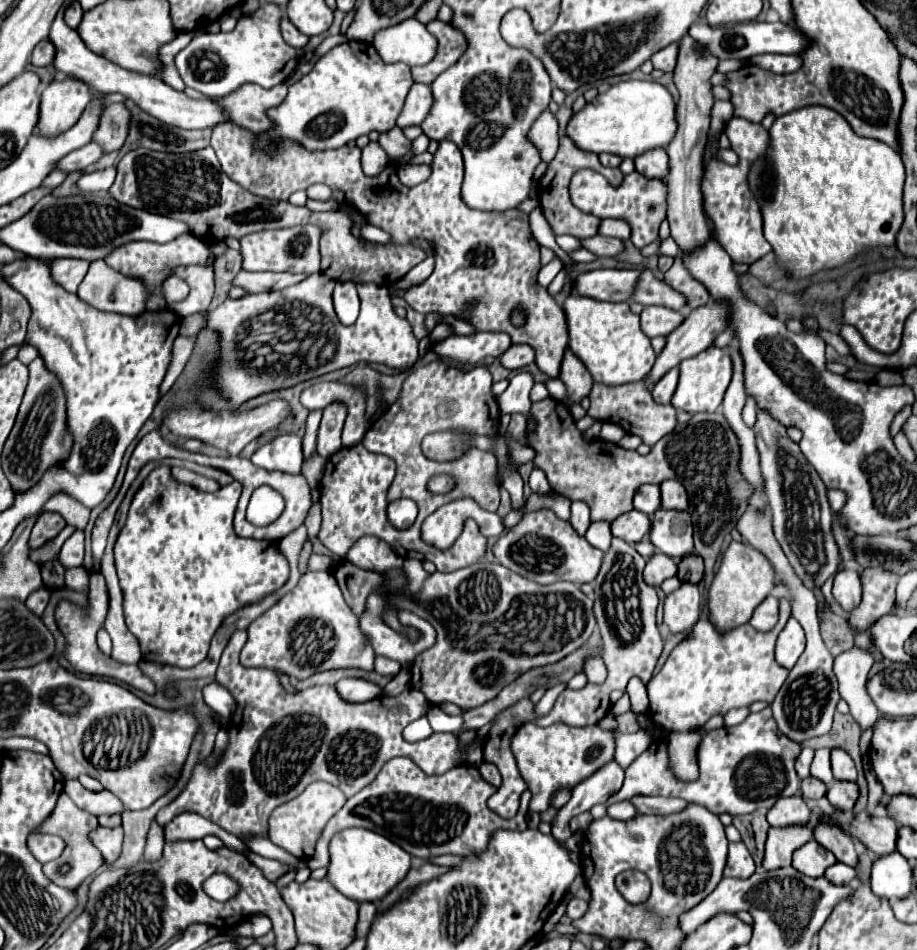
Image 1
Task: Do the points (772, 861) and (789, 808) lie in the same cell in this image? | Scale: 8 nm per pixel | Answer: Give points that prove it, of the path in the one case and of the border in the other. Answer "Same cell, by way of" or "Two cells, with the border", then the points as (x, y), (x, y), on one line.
Two cells, with the border (770, 827), (788, 828), (795, 826), (806, 826), (806, 823), (813, 822)

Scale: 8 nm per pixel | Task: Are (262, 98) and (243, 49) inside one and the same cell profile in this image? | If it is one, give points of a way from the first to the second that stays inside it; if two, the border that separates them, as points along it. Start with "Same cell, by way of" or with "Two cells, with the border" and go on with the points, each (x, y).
Two cells, with the border (206, 97), (226, 96), (246, 83), (258, 84), (263, 88), (269, 89), (285, 81)

